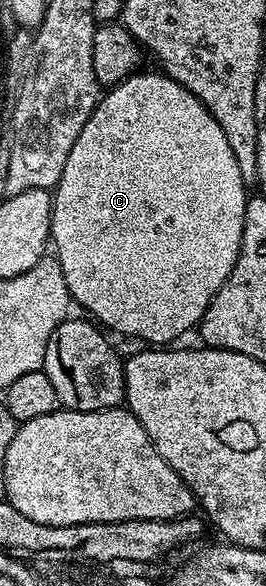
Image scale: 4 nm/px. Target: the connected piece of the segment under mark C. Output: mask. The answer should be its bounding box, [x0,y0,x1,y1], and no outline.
[50,71,249,346]

